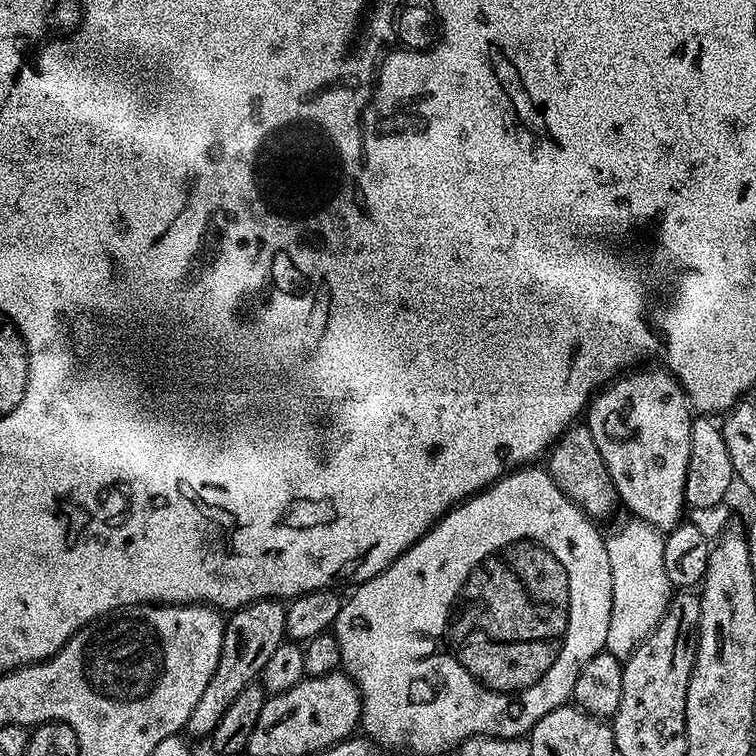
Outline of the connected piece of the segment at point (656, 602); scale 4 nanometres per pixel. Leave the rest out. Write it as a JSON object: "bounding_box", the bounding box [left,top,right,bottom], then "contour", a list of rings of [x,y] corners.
{"bounding_box":[604,518,674,662],"contour":[[[628,518],[621,528],[607,533],[604,545],[610,558],[612,605],[610,630],[606,630],[604,651],[614,654],[621,662],[656,629],[672,602],[674,589],[666,574],[664,561],[665,533],[635,518]]]}

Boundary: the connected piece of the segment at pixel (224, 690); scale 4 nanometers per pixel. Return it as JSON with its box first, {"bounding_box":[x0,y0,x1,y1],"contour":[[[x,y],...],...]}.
{"bounding_box":[186,598,286,737],"contour":[[[269,598],[256,600],[245,608],[237,608],[227,617],[224,625],[224,641],[222,654],[218,658],[218,670],[214,670],[214,678],[210,678],[210,686],[206,686],[202,698],[198,698],[198,706],[194,706],[194,714],[190,714],[186,728],[196,736],[211,737],[218,726],[222,714],[226,714],[226,706],[242,694],[247,684],[253,683],[259,677],[262,666],[266,666],[270,654],[285,643],[286,614],[285,605],[279,599]]]}

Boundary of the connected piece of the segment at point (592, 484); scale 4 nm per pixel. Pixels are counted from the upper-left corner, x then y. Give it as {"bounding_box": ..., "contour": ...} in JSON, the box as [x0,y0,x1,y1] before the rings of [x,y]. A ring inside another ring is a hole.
{"bounding_box":[546,423,618,516],"contour":[[[587,423],[572,424],[552,445],[547,453],[546,470],[554,478],[558,490],[566,494],[566,498],[573,500],[585,516],[608,516],[618,508],[616,487],[606,470],[606,462],[602,462],[602,454],[598,454],[598,446],[594,446],[594,438],[590,434]]]}

